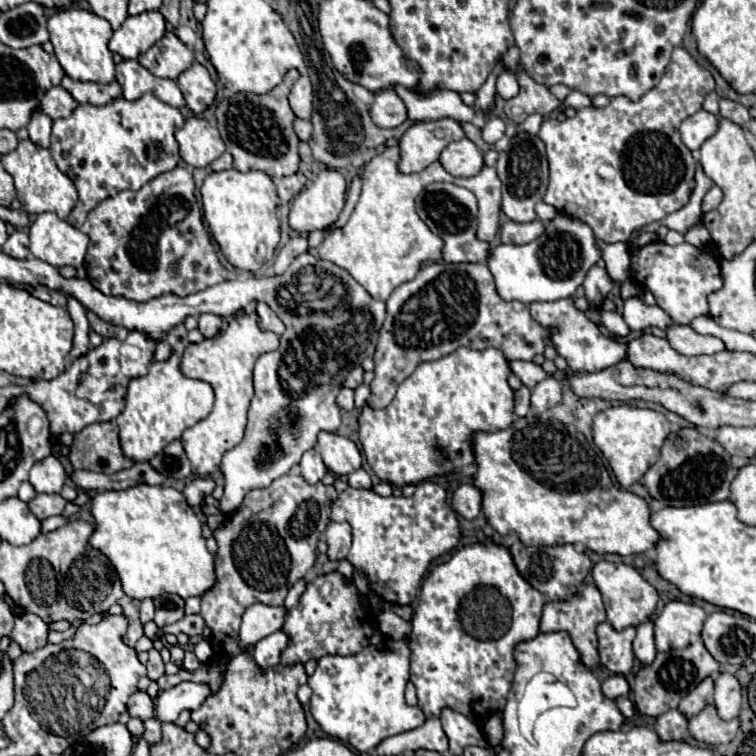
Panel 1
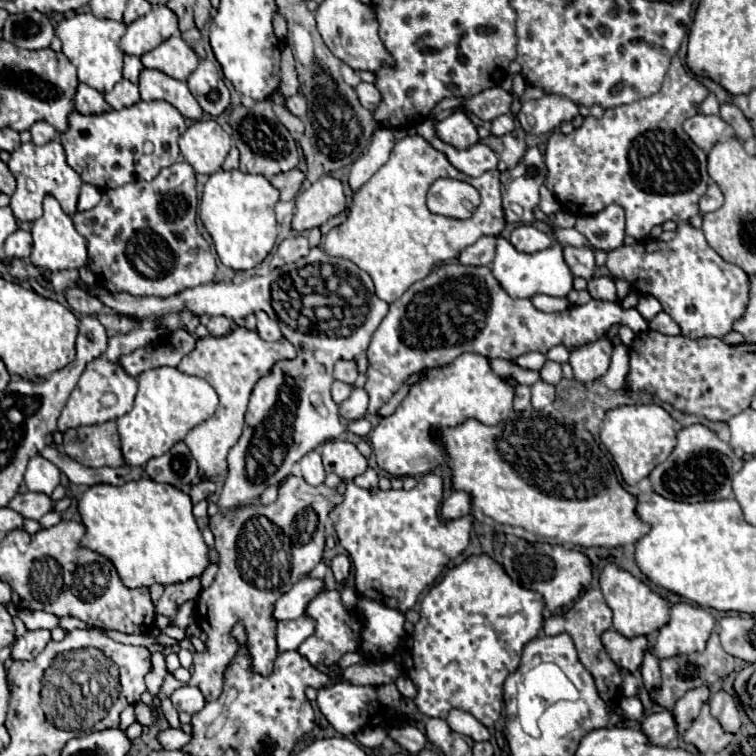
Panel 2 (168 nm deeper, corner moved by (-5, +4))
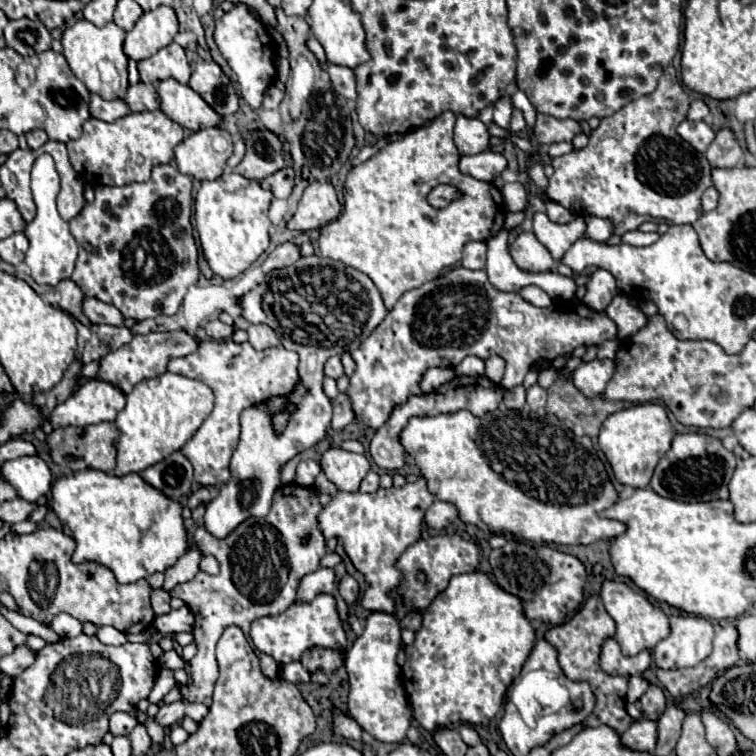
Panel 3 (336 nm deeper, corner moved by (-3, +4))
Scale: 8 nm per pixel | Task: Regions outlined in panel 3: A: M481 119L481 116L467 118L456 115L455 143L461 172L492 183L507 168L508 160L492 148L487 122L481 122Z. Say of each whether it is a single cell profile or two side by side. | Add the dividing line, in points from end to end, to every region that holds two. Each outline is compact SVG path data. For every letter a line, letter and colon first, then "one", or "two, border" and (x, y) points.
A: two, border (492, 148), (476, 153), (460, 156)

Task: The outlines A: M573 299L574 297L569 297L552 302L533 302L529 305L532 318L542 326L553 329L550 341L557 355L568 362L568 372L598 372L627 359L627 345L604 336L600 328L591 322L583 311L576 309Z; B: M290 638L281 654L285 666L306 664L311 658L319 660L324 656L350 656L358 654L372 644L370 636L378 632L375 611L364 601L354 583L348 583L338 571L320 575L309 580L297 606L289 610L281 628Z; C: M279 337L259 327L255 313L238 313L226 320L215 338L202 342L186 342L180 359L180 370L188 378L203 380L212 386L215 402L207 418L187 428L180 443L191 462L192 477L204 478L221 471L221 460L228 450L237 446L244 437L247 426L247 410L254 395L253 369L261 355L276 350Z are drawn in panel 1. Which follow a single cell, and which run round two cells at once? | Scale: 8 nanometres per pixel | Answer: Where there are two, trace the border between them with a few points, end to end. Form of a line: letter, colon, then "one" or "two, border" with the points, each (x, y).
A: one
B: one
C: one

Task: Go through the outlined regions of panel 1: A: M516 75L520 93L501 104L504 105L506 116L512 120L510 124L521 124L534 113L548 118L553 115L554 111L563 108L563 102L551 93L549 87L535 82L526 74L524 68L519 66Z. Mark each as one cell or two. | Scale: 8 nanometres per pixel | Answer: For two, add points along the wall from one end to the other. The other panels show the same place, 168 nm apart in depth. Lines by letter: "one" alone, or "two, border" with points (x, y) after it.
A: one

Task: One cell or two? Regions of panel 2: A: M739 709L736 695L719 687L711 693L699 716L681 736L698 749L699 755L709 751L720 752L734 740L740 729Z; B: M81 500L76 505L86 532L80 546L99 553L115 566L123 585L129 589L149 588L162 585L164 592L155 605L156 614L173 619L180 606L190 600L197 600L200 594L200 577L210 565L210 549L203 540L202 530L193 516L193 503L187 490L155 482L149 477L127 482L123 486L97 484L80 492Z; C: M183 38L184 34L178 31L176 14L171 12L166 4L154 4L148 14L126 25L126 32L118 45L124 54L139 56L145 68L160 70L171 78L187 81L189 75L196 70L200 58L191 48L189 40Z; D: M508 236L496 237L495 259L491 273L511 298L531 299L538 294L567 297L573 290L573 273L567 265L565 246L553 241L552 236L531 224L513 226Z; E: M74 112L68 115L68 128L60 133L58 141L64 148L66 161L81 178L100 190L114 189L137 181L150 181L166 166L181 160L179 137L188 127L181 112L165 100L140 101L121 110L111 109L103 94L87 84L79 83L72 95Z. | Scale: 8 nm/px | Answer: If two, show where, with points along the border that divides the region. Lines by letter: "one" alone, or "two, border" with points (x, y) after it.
A: two, border (708, 703), (710, 713), (733, 735)
B: two, border (199, 578), (192, 577), (187, 581), (177, 581), (163, 586)
C: two, border (178, 32), (173, 33), (140, 57)
D: two, border (507, 236), (520, 251), (532, 252), (555, 242)
E: two, border (111, 109), (100, 113), (87, 114), (74, 111)

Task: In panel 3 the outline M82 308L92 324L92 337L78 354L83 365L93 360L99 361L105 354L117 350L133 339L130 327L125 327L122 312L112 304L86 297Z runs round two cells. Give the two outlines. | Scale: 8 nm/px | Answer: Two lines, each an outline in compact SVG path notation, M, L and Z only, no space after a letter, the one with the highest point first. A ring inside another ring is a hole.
M86 297L82 308L92 325L124 326L125 318L112 304L101 302L97 298Z
M92 325L90 329L92 337L78 354L83 365L93 360L99 361L105 354L117 350L133 339L130 327L126 328L125 325Z

